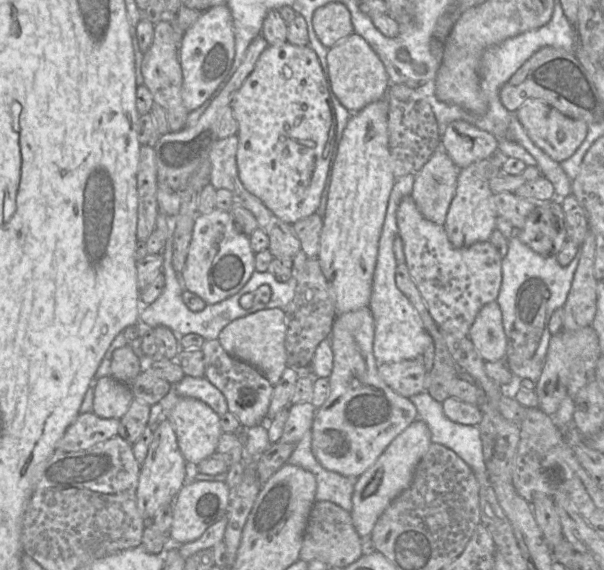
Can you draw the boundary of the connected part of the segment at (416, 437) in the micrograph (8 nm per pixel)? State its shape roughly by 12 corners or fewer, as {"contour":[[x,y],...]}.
{"contour":[[415,419],[358,477],[351,517],[362,539],[410,486],[431,443]]}

